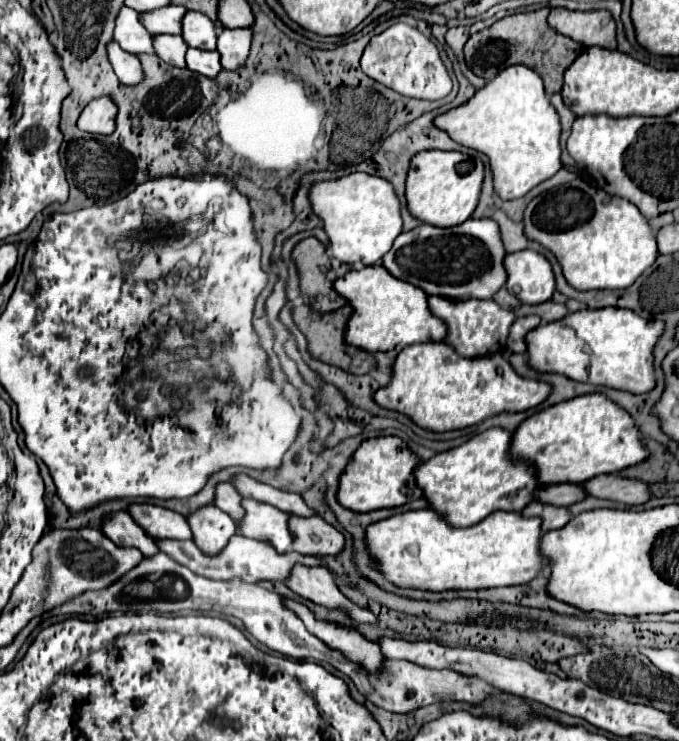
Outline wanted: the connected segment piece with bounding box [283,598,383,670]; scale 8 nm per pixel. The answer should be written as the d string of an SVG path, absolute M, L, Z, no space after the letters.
M283 598L283 604L303 620L305 628L313 636L327 642L329 648L343 652L347 658L355 660L357 664L363 664L367 670L375 670L377 666L381 666L383 654L379 650L379 644L361 636L355 628L351 628L351 626L347 628L347 626L341 626L341 624L335 624L335 622L317 620L305 604L299 604L295 600Z

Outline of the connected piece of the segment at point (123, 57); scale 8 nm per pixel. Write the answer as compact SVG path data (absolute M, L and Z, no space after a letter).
M111 40L107 44L107 56L109 56L109 62L111 62L117 78L123 84L139 84L139 80L143 78L143 72L141 72L139 60L133 54L123 52L123 48L119 48L119 44L115 44Z

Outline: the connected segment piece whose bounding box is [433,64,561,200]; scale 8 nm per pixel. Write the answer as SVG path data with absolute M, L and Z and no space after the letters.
M517 64L517 66L505 68L493 80L489 80L483 88L479 88L475 92L475 96L467 100L467 104L451 108L445 114L439 114L433 124L437 128L445 130L451 136L451 140L459 142L461 146L483 152L489 158L493 188L501 200L513 200L513 198L525 196L533 186L551 178L561 168L559 116L557 116L555 108L551 106L547 94L543 92L541 76L537 72L531 72L531 68L527 68L527 66Z

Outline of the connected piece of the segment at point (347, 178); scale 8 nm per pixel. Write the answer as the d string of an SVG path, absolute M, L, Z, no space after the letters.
M351 172L341 178L315 182L309 190L309 202L329 236L329 254L339 262L363 262L365 266L379 264L401 232L399 200L391 184L379 176Z

